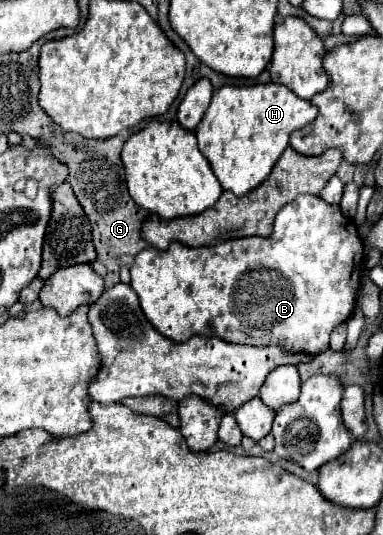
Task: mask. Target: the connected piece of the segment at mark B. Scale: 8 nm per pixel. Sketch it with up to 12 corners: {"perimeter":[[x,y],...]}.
{"perimeter":[[302,194],[274,232],[136,254],[174,342],[328,350],[364,244]]}

